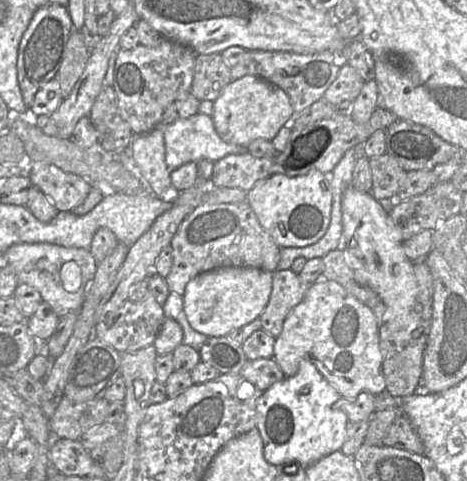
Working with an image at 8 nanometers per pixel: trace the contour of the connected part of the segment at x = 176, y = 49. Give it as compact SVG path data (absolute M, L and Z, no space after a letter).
M168 38L156 46L138 45L131 50L121 50L118 54L115 68L113 88L122 118L130 125L135 135L149 132L161 124L166 108L174 101L190 91L194 77L194 67L197 54L190 48Z

